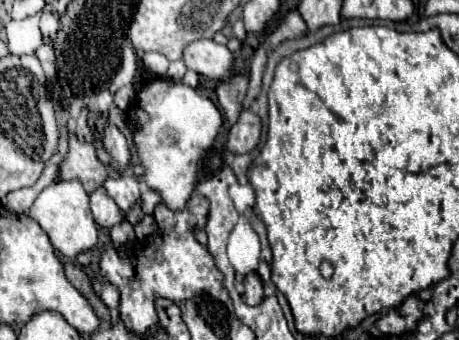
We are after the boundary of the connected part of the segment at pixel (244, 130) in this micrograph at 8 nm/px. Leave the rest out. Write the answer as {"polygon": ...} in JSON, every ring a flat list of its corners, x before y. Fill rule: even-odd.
{"polygon":[[242,111,236,125,232,125,228,135,228,149,232,153,250,153,260,143,262,121,254,111]]}

